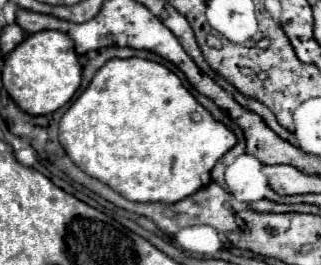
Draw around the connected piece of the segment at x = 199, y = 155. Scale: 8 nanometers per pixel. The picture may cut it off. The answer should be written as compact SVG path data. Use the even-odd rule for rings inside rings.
M113 58L93 76L87 90L59 122L59 142L67 156L89 176L115 188L133 202L179 202L211 182L211 168L235 146L235 134L217 122L163 64L143 58Z

